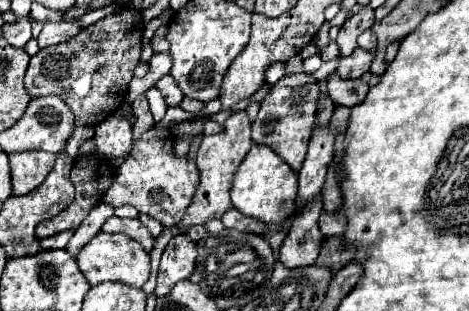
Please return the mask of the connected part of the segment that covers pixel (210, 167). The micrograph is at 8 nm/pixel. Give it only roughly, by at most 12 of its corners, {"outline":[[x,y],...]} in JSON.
{"outline":[[233,112],[203,136],[199,184],[181,226],[221,218],[233,172],[249,152],[251,122]]}

